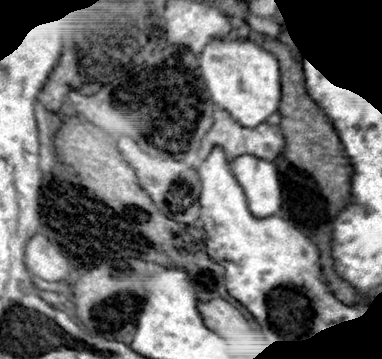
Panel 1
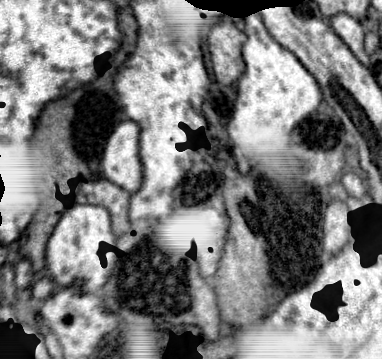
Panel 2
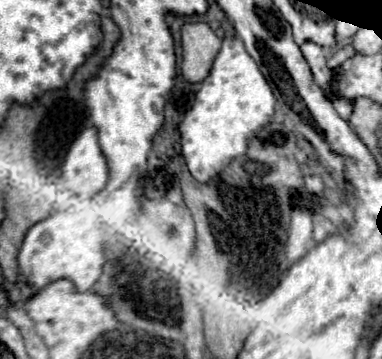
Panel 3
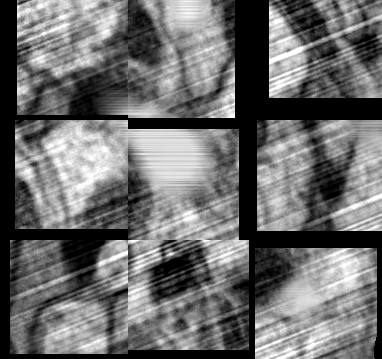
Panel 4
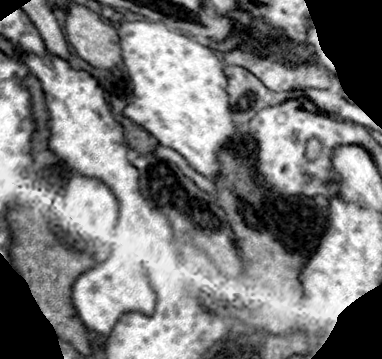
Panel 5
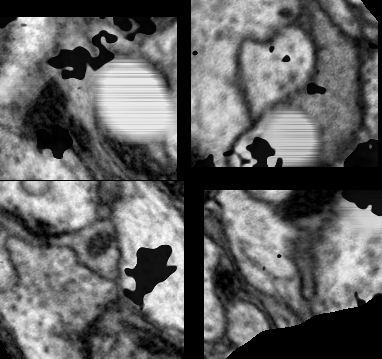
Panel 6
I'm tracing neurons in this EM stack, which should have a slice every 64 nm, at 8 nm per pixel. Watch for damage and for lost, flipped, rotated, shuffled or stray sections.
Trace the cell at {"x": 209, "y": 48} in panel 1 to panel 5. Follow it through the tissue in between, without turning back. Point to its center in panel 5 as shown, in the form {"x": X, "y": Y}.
{"x": 103, "y": 294}

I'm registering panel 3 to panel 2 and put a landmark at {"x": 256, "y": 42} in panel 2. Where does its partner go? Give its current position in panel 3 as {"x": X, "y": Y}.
{"x": 230, "y": 50}

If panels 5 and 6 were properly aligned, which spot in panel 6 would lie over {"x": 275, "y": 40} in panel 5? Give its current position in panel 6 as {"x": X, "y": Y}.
{"x": 53, "y": 296}

